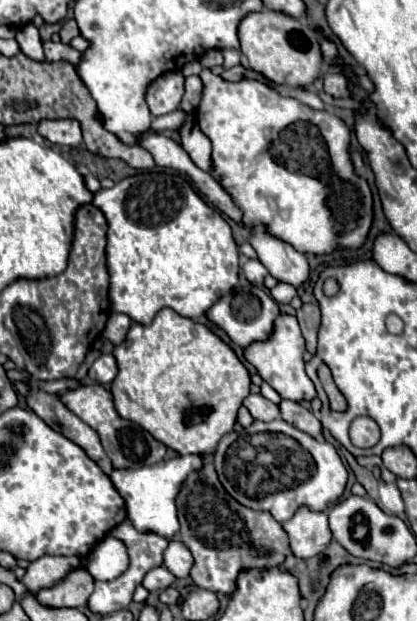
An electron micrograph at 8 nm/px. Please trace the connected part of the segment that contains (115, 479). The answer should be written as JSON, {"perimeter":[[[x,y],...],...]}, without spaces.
{"perimeter":[[[178,455],[174,459],[166,459],[166,461],[140,467],[140,469],[114,469],[110,479],[116,491],[124,499],[128,517],[132,519],[134,527],[138,531],[156,533],[156,535],[170,539],[180,529],[178,511],[176,511],[176,495],[182,487],[182,481],[188,477],[188,473],[200,467],[202,467],[200,455]]]}

